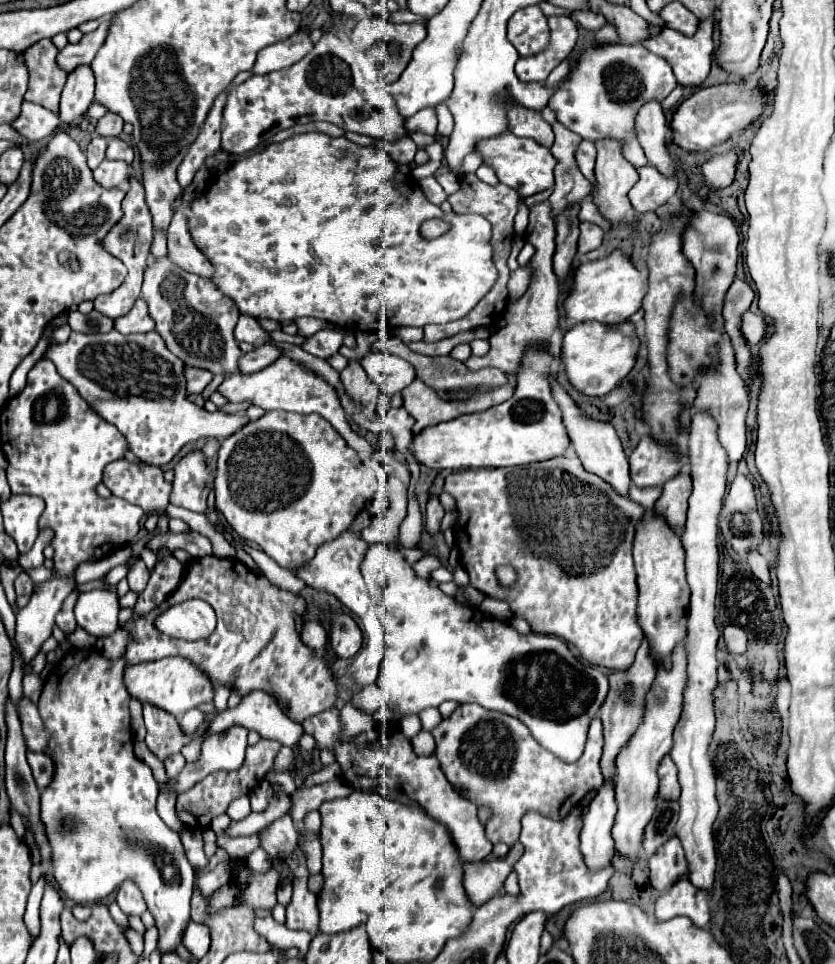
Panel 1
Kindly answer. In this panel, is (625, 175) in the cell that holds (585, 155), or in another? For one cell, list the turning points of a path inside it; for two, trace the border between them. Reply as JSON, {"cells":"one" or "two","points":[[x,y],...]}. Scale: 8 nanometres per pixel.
{"cells":"two","points":[[593,191],[596,189],[596,179],[594,176],[594,166],[596,163],[596,149],[594,142]]}

